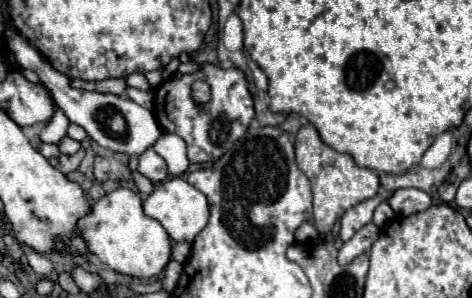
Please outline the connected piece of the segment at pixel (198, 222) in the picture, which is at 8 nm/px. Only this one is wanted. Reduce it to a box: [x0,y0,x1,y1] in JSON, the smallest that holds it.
[144,178,210,242]

